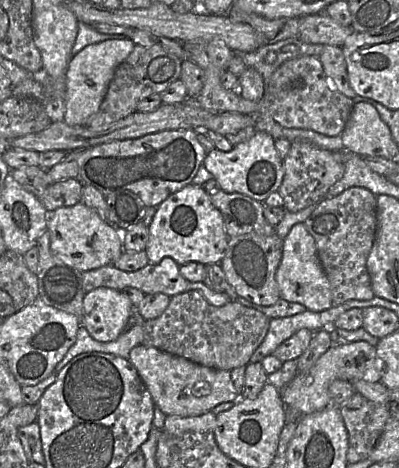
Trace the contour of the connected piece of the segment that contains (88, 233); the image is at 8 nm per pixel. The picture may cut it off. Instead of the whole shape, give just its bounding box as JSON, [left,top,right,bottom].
[47,202,124,272]

